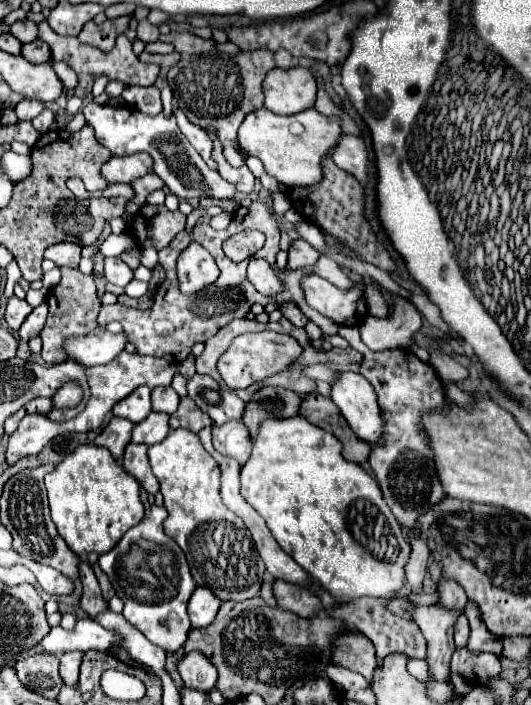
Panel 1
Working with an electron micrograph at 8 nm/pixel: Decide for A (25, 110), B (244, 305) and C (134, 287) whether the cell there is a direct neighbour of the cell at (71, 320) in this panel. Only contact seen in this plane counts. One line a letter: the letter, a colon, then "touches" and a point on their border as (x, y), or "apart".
A: apart
B: touches (97, 316)
C: apart

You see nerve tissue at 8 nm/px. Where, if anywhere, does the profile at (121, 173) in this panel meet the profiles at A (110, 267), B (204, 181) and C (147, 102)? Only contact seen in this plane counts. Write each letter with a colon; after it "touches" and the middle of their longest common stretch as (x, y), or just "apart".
A: apart
B: touches (136, 153)
C: apart

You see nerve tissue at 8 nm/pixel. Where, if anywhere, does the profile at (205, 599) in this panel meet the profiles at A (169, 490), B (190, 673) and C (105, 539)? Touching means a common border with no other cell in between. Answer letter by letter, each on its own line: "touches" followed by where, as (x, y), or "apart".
A: touches (211, 591)
B: apart
C: apart

